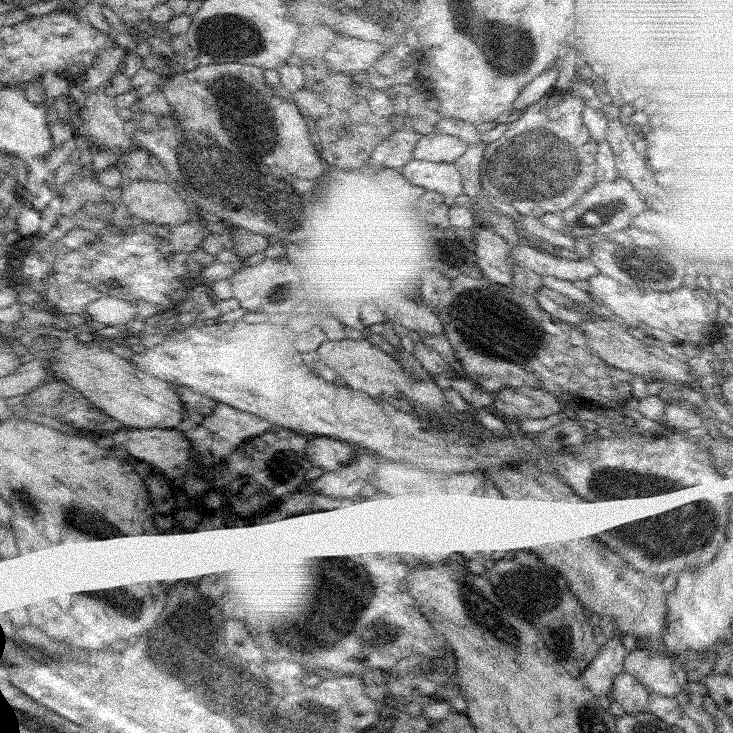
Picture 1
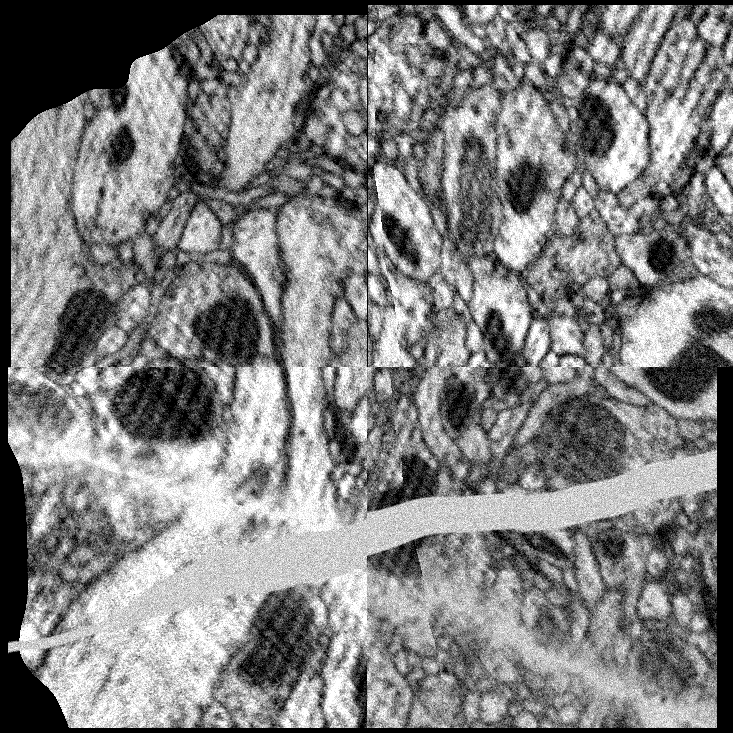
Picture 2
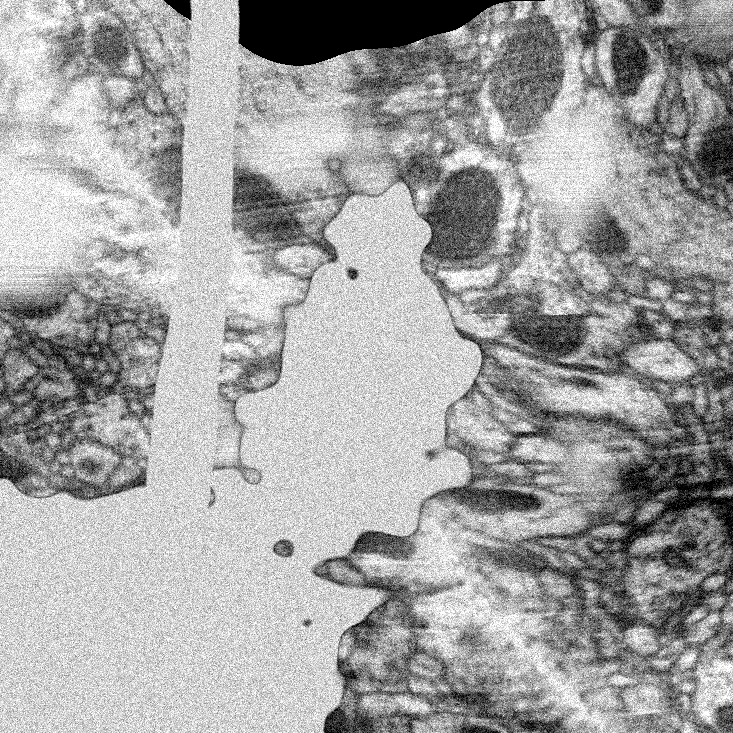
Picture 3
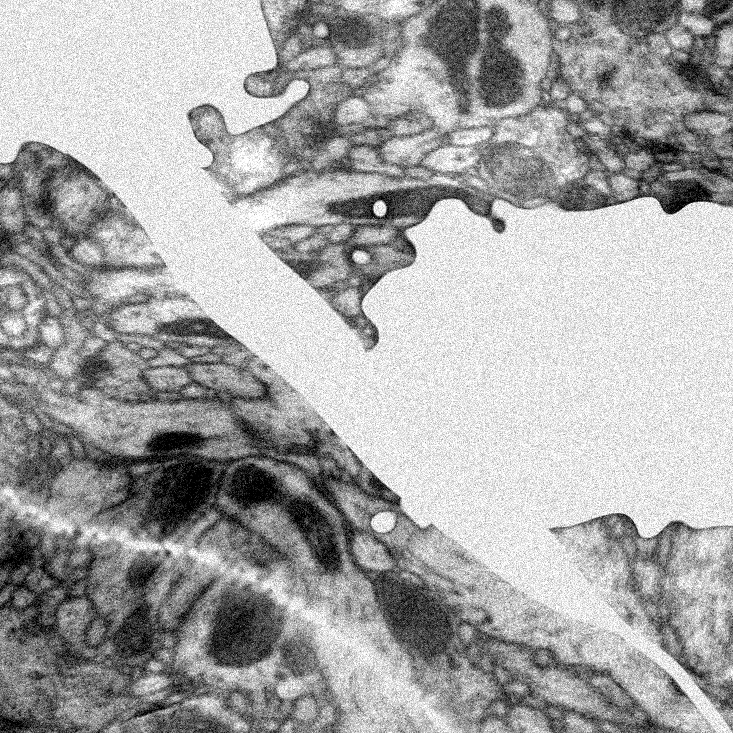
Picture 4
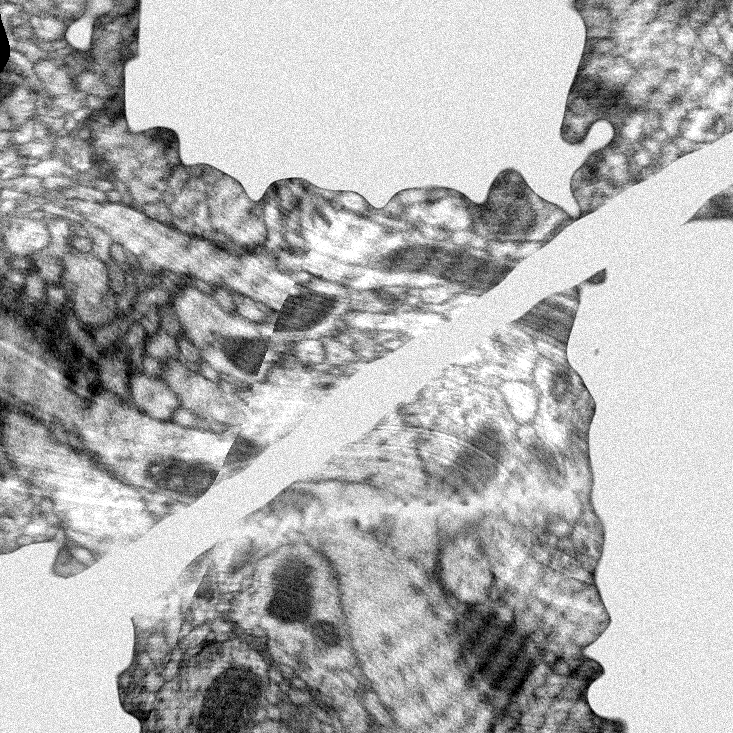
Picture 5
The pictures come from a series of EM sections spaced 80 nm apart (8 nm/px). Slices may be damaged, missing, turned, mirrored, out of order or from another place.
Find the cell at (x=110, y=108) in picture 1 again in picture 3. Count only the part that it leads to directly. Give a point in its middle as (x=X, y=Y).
(x=647, y=698)

